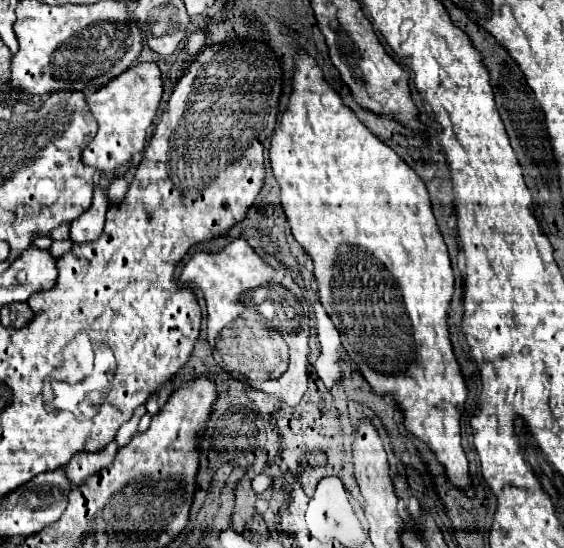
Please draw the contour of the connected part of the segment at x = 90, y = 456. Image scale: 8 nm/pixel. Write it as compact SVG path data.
M116 441L108 443L108 447L104 447L102 451L96 451L96 453L76 453L74 459L64 467L64 473L70 481L72 487L80 487L86 483L88 477L96 475L98 471L102 471L104 467L108 467L114 457L116 457L116 451L118 451L118 445Z

